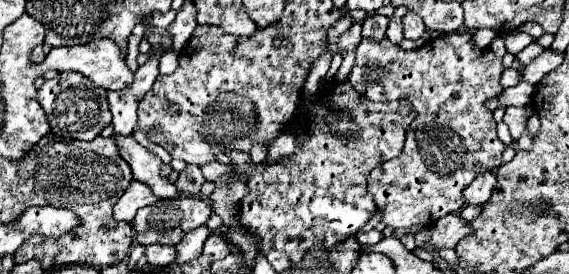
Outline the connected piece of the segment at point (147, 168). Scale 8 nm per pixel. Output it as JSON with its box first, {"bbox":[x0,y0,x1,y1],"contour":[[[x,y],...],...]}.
{"bbox":[113,133,179,197],"contour":[[[113,133],[113,139],[117,143],[119,155],[129,163],[131,171],[133,171],[133,179],[139,183],[145,183],[151,187],[151,191],[157,197],[175,197],[179,191],[171,181],[163,181],[159,177],[159,167],[161,167],[161,159],[151,153],[149,149],[145,149],[143,145],[139,145],[133,135],[117,135]]]}

